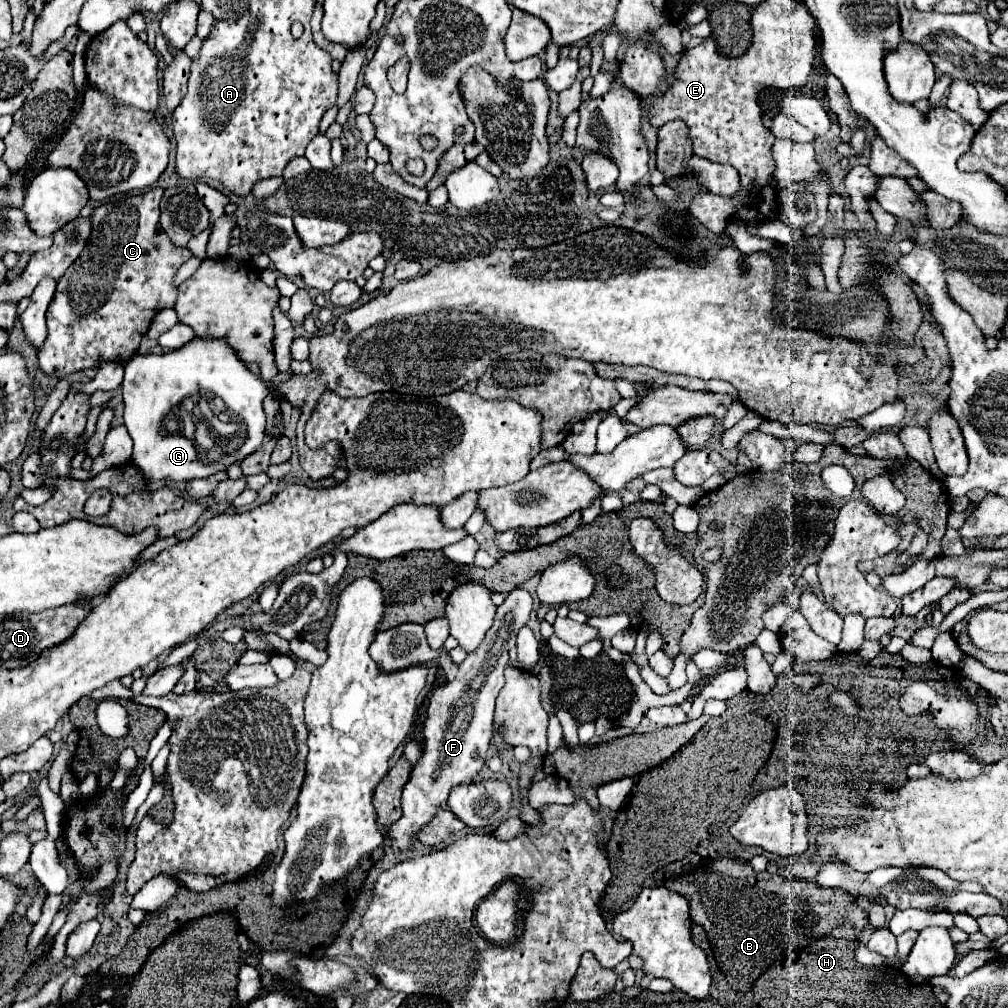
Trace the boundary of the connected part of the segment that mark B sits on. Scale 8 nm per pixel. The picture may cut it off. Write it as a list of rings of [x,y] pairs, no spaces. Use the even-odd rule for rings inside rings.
[[[719,859],[707,865],[705,869],[695,869],[665,885],[681,893],[689,901],[693,923],[701,925],[707,931],[713,957],[721,973],[725,975],[727,983],[735,991],[751,989],[753,981],[777,959],[797,955],[799,949],[809,945],[813,939],[833,933],[837,925],[843,923],[849,927],[857,927],[859,931],[863,931],[863,925],[865,925],[863,911],[843,891],[817,887],[815,883],[807,883],[807,881],[791,881],[781,875],[769,875],[767,871],[755,873],[747,863],[737,863],[731,859]]]

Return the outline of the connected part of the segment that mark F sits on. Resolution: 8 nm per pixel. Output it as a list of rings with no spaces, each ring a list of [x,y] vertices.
[[[517,587],[509,593],[503,605],[497,607],[497,615],[491,631],[483,639],[483,645],[475,649],[461,665],[457,677],[433,691],[427,707],[427,721],[423,725],[425,747],[419,765],[411,773],[411,781],[403,787],[403,817],[389,827],[391,847],[397,855],[411,849],[415,833],[429,823],[439,805],[447,803],[449,791],[459,783],[473,783],[479,769],[489,757],[489,743],[493,737],[493,711],[499,689],[503,687],[503,669],[509,661],[509,647],[515,645],[517,631],[527,625],[529,613],[533,609],[531,595]]]

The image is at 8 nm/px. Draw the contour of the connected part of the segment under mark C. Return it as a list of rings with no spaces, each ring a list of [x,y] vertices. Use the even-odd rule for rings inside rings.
[[[163,189],[129,195],[103,203],[91,213],[91,237],[81,255],[59,279],[55,297],[47,309],[47,341],[39,351],[39,367],[57,379],[69,373],[99,367],[105,361],[125,363],[137,353],[141,337],[147,333],[151,319],[165,307],[173,307],[177,289],[171,285],[177,269],[191,257],[187,249],[177,249],[167,233],[159,227],[159,201]]]

